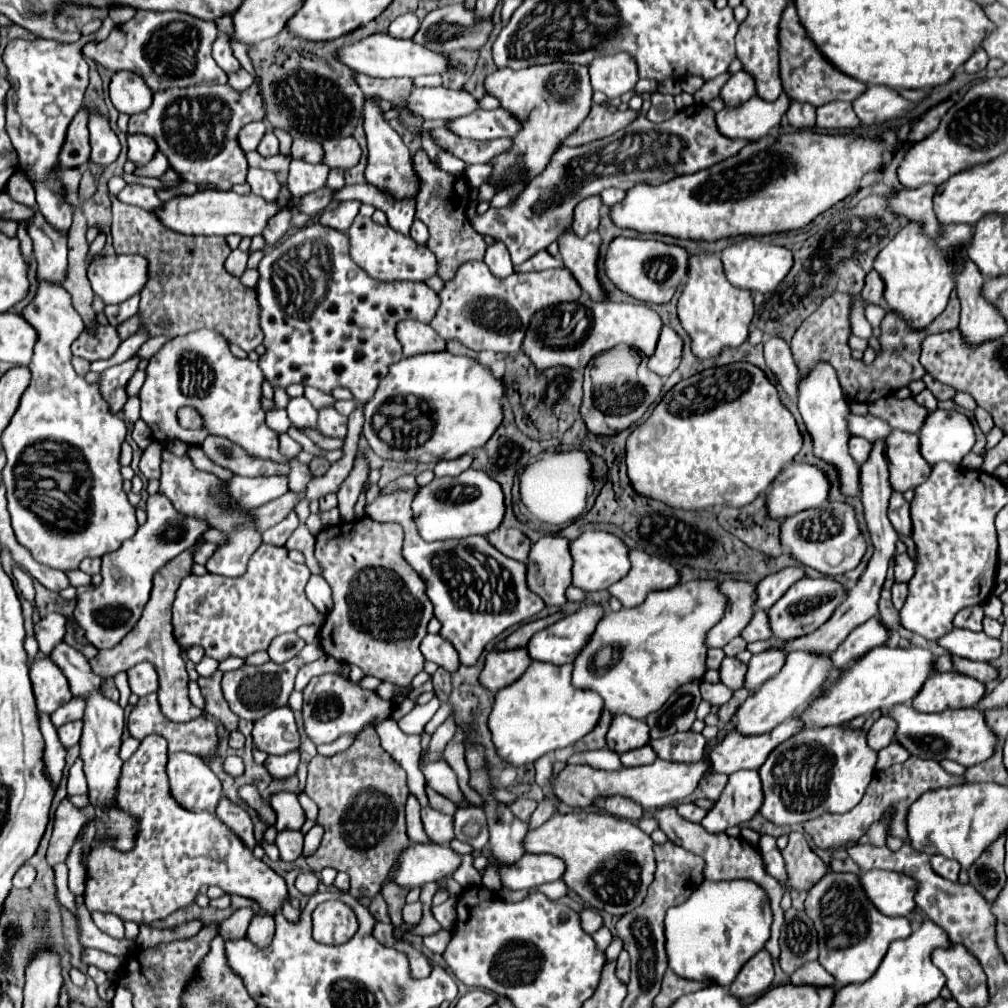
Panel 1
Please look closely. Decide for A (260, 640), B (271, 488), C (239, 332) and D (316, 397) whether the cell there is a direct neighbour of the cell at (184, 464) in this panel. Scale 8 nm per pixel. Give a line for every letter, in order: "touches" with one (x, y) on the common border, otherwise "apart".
A: touches (239, 575)
B: touches (235, 499)
C: apart
D: apart

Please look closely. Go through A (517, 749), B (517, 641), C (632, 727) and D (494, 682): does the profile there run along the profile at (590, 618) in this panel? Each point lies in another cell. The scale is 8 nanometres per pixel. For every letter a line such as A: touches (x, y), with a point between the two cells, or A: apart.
A: touches (551, 663)
B: touches (543, 629)
C: apart
D: touches (528, 654)

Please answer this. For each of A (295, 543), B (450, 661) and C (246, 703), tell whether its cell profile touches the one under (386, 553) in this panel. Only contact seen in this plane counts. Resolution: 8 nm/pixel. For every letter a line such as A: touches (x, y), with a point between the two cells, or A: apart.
A: touches (314, 556)
B: touches (420, 648)
C: touches (321, 647)

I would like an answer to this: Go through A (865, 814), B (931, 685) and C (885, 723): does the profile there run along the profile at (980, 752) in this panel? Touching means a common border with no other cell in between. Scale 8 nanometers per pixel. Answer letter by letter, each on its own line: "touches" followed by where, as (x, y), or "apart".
A: touches (926, 758)
B: touches (939, 711)
C: touches (895, 722)

